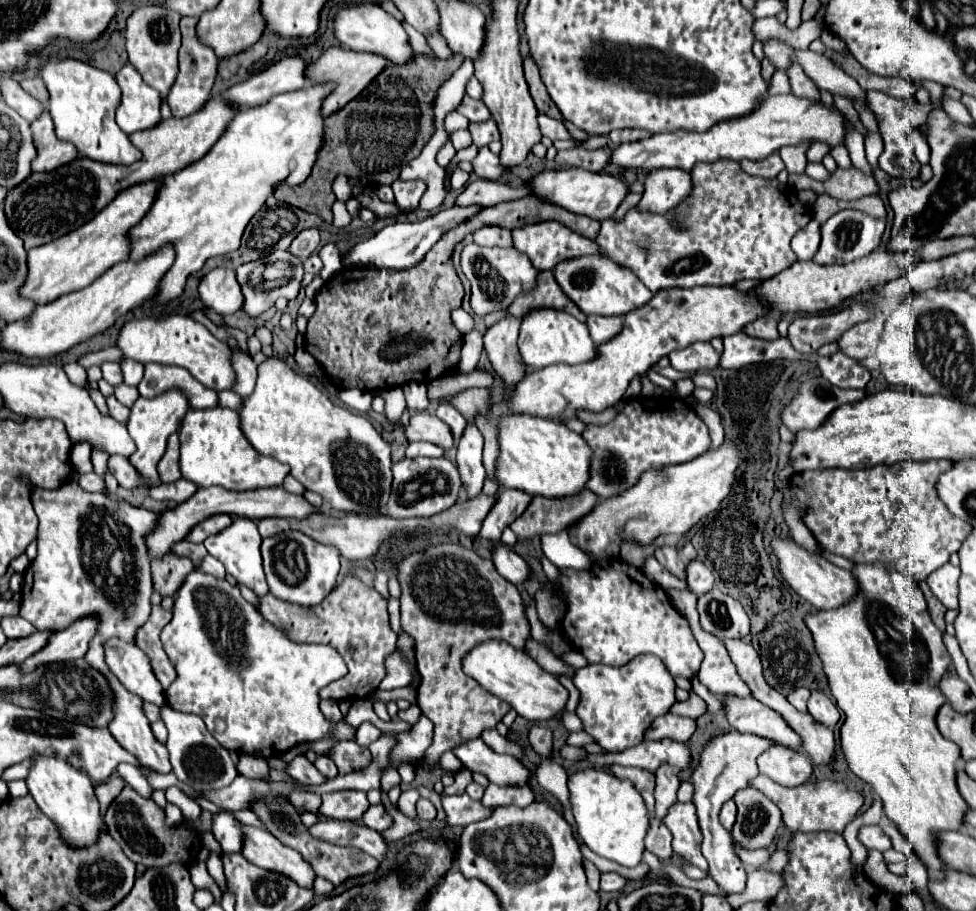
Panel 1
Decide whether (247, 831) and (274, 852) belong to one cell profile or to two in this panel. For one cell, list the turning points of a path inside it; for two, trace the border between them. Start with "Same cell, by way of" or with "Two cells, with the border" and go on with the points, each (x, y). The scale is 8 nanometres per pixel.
Same cell, by way of (261, 843)

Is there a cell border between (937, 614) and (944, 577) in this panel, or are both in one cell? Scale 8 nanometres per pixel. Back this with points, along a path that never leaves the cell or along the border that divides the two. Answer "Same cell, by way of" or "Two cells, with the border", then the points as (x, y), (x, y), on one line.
Two cells, with the border (926, 580), (926, 583), (928, 584), (930, 591), (932, 591), (932, 593), (949, 610)

